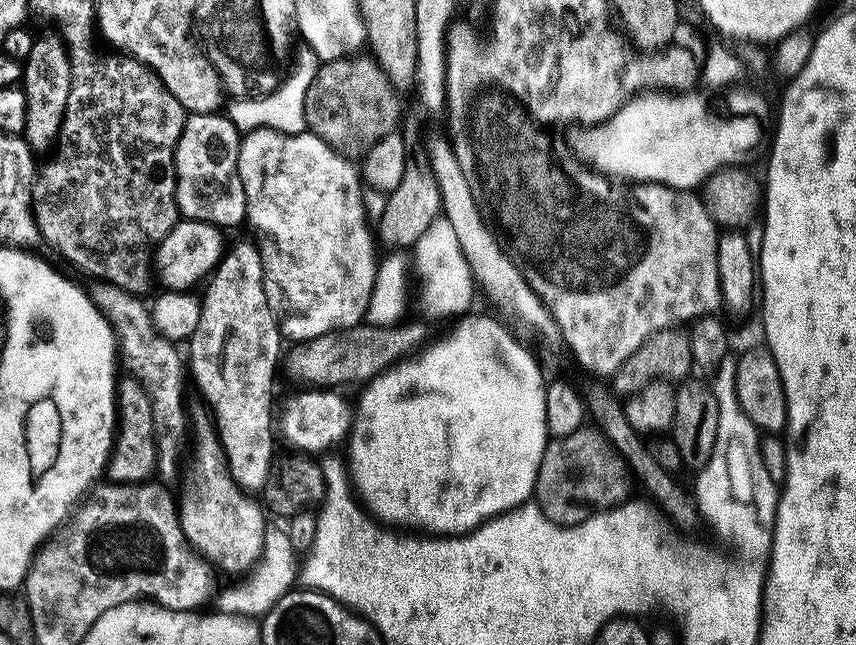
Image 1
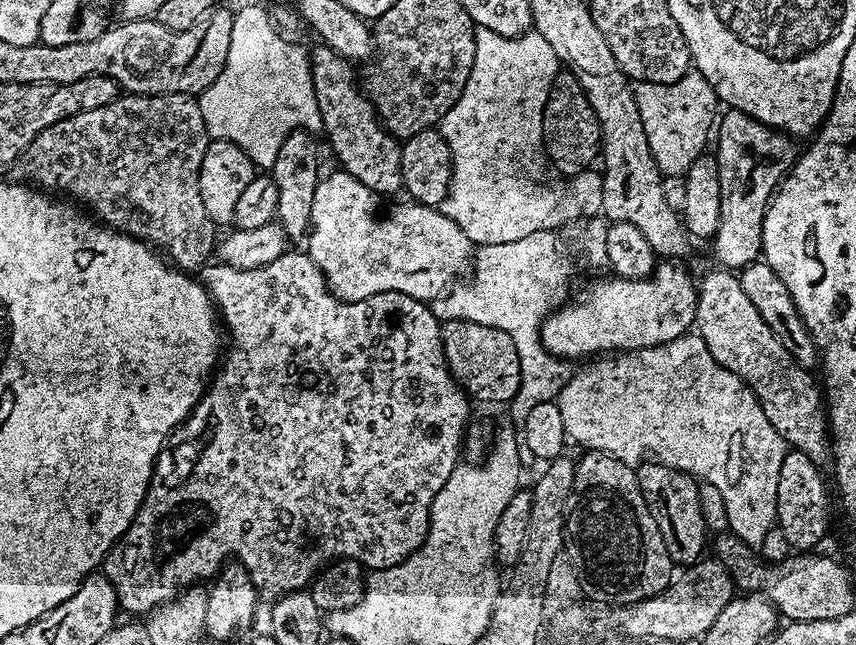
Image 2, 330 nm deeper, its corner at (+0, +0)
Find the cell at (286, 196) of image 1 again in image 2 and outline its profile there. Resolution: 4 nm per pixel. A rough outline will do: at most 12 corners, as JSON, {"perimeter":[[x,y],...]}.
{"perimeter":[[321,175],[308,257],[332,295],[431,302],[470,264],[439,207]]}

